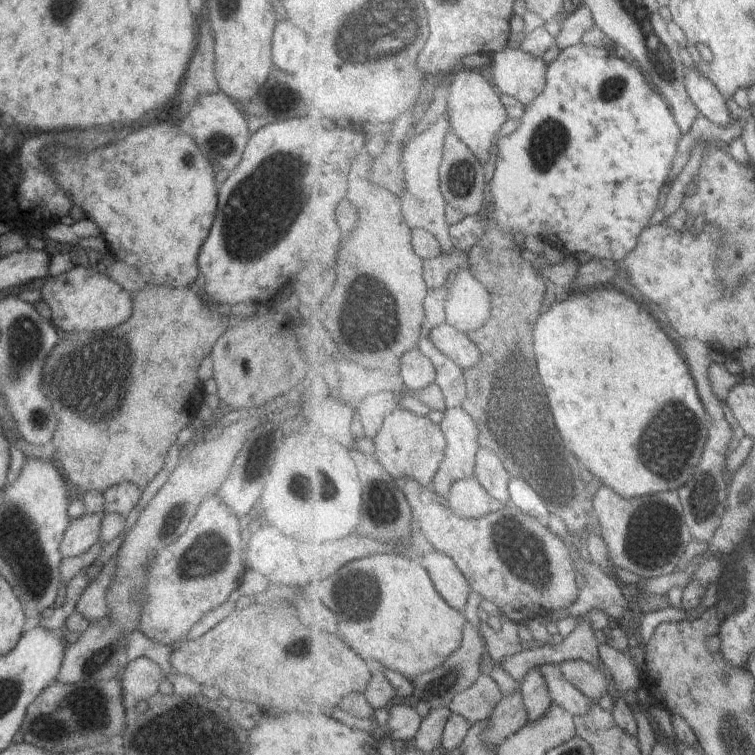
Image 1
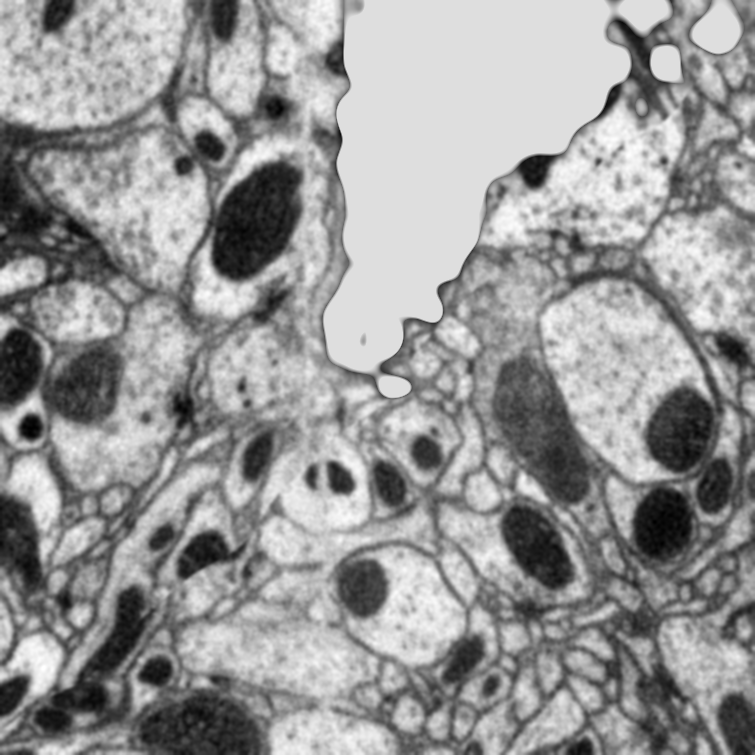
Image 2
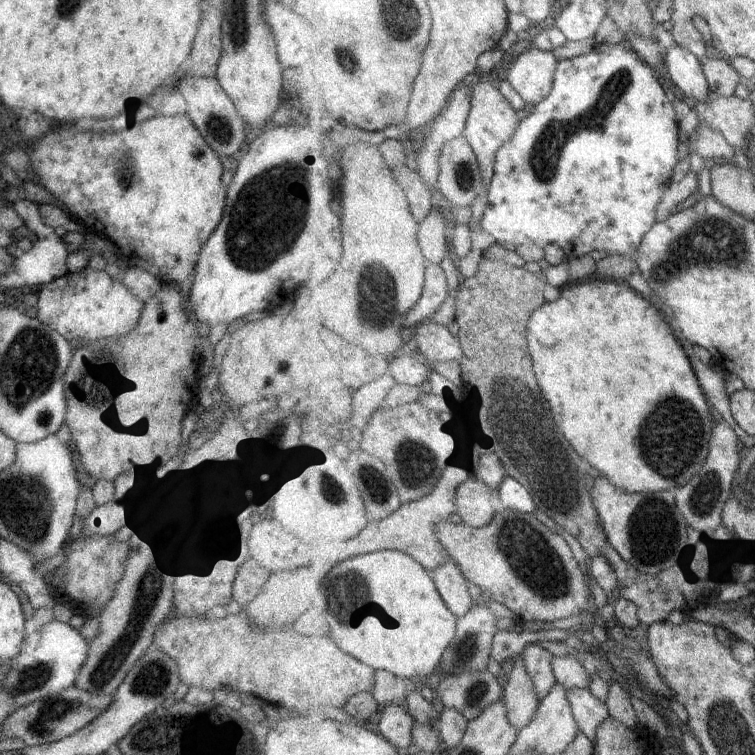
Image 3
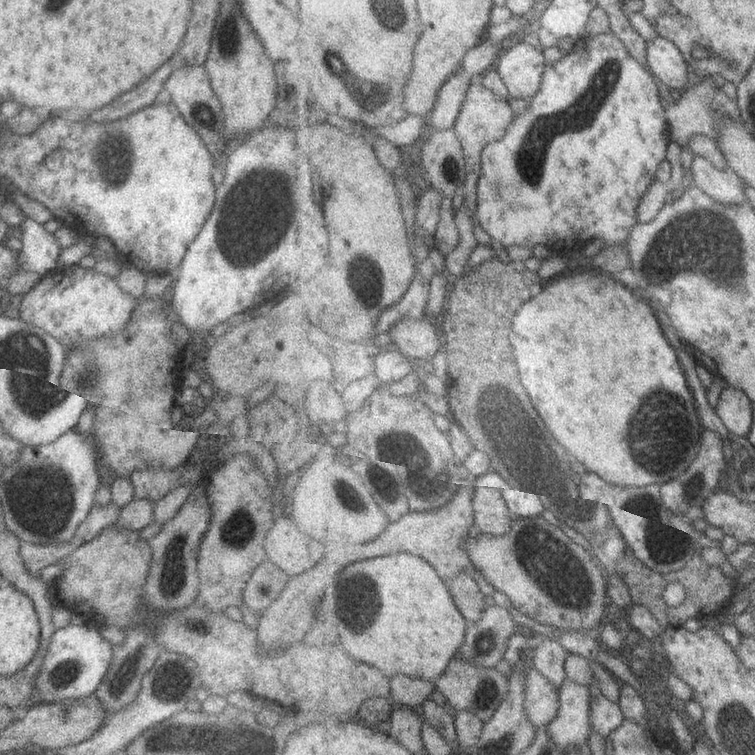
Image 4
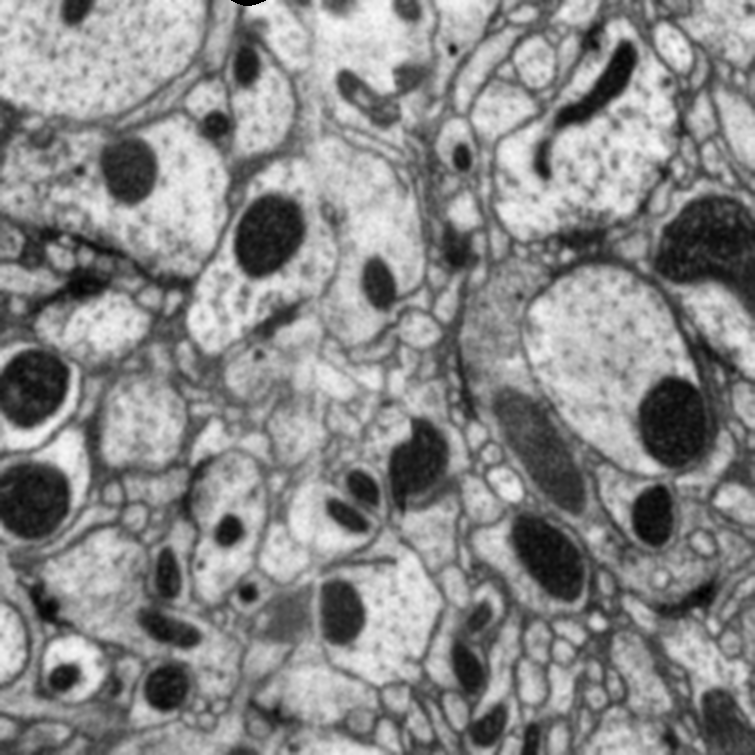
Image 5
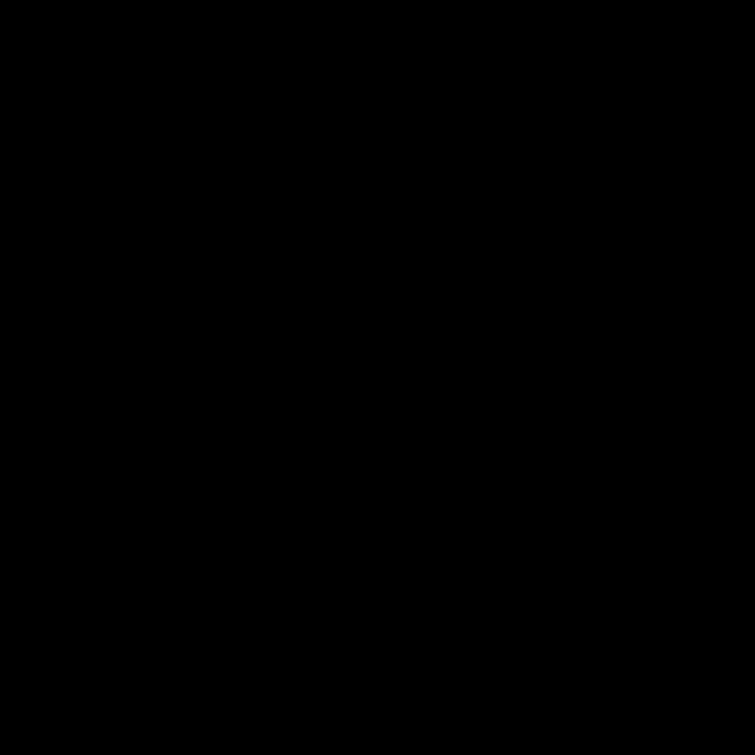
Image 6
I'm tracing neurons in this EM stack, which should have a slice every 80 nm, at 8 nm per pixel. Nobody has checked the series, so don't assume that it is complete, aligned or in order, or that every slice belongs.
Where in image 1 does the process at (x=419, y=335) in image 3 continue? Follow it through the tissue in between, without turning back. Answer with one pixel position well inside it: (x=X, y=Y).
(x=458, y=346)

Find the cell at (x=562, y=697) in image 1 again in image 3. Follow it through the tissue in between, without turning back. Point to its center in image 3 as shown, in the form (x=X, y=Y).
(x=590, y=712)

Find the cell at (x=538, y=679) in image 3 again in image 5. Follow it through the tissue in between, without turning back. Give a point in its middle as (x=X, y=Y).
(x=539, y=637)

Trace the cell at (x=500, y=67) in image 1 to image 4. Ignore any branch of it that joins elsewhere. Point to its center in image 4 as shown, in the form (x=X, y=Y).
(x=523, y=68)

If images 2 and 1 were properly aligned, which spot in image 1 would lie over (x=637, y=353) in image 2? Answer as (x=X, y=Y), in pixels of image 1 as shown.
(x=627, y=362)

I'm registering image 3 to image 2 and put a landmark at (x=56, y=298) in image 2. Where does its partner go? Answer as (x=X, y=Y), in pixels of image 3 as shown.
(x=66, y=289)

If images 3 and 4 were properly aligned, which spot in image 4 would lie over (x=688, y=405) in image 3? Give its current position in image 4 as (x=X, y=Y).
(x=675, y=402)

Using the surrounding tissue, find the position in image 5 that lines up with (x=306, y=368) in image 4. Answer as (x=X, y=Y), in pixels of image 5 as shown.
(x=319, y=383)

